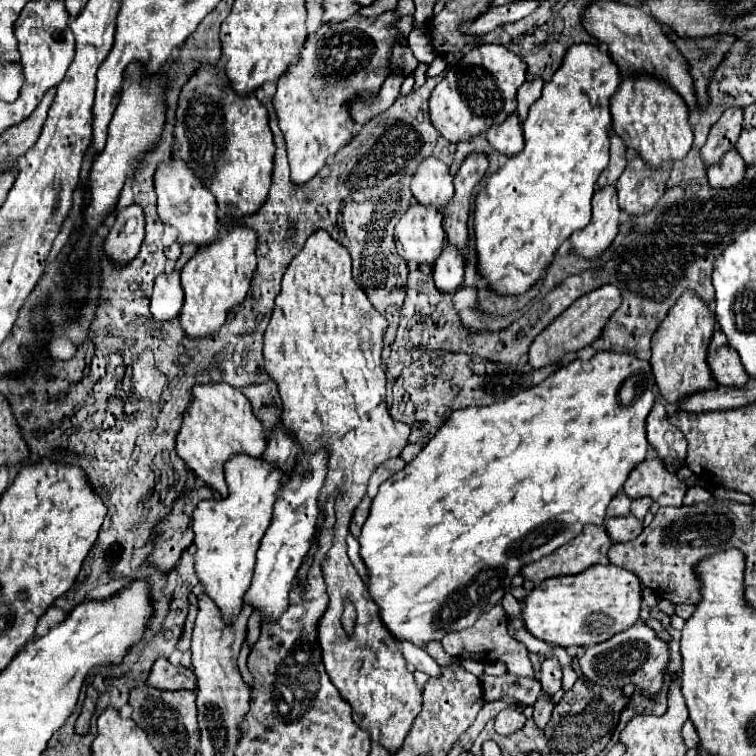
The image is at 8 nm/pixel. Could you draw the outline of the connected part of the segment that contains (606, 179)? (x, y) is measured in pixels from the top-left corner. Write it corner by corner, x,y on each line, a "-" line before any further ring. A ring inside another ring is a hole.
612,135
610,139
610,165
604,169
604,173
598,179
598,187
606,187
606,185
614,185
618,181
618,177
624,173
626,169
626,145
622,143
622,139
618,135

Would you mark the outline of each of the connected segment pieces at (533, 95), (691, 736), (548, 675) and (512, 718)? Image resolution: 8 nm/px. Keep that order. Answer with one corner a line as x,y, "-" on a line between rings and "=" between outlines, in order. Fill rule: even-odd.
528,79
528,81
518,89
518,109
516,109
516,115
518,115
518,119
520,119
522,123
526,121
526,115
528,115
530,105
540,97
542,85
544,85
542,79
=
690,721
684,723
684,727
682,727
682,737
684,737
686,747
696,749
696,745
698,745
698,735
696,735
696,729
694,729
694,725
692,725
=
556,657
544,659
542,671
540,671
540,683
542,683
542,691
548,693
548,695
554,695
554,693
560,691
560,687
562,687
562,667
560,667
=
502,709
494,721
496,721
496,731
500,735
512,735
524,725
526,717
518,709

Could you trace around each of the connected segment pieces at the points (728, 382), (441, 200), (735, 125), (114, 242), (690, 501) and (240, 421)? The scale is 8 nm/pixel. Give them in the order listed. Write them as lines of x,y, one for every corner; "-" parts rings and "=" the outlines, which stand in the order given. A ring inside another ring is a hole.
722,331
714,333
712,337
710,349
708,349
708,365
718,385
740,387
748,381
748,375
740,363
738,353
734,351
734,347
728,345
726,335
=
428,157
420,163
412,179
412,193
420,205
442,209
454,197
452,175
446,163
=
728,109
724,115
712,125
708,141
700,149
704,165
718,163
730,149
734,149
742,131
742,109
=
128,205
116,213
114,225
104,241
104,251
118,263
128,263
138,255
144,241
144,217
140,205
=
690,487
686,497
684,497
684,505
694,505
694,503
706,503
712,499
712,493
706,491
704,487
=
228,383
196,385
194,401
184,413
184,423
176,437
176,451
196,473
198,479
202,479
208,487
216,489
222,497
228,497
224,463
238,453
262,457
266,451
266,431
262,423
258,423
258,417
254,415
252,405
242,391
230,387

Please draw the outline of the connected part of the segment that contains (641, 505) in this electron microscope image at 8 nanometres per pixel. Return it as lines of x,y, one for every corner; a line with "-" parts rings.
640,497
640,499
636,499
636,501
632,503
632,515
634,515
634,517
638,517
640,521
644,521
644,515
648,513
650,505
652,505
650,497

